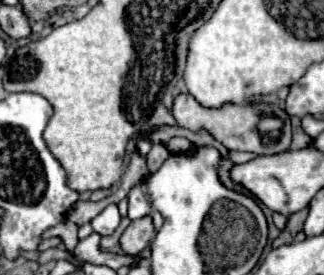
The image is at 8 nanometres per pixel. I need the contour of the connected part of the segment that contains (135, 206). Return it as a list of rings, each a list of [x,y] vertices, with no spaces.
[[[134,186],[134,190],[130,190],[128,198],[130,198],[130,206],[128,206],[128,218],[130,218],[130,220],[144,218],[144,216],[150,216],[150,214],[152,214],[152,208],[150,208],[150,204],[146,202],[144,188],[142,188],[142,186]]]

